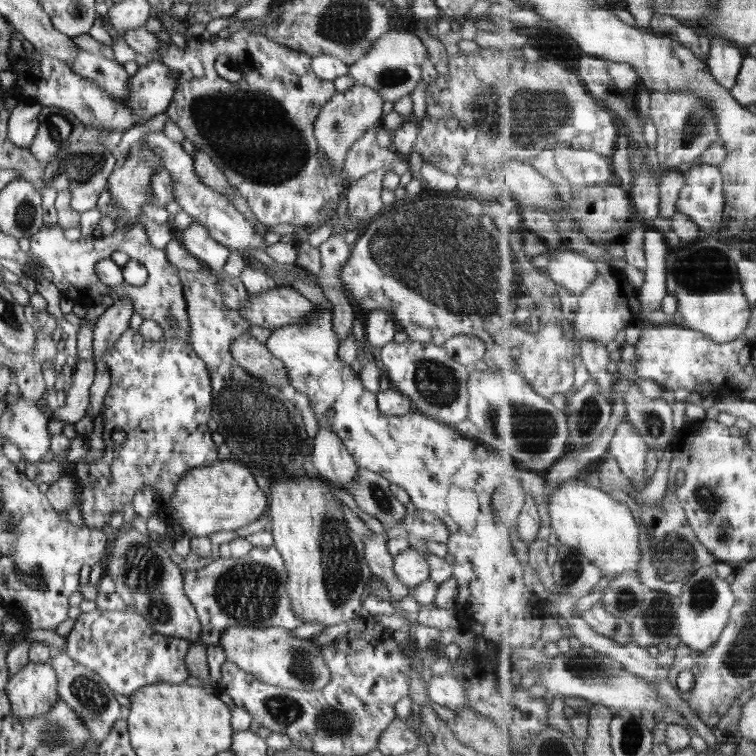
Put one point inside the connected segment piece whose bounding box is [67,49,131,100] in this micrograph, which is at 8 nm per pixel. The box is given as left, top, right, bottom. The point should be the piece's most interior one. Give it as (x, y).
(109, 74)

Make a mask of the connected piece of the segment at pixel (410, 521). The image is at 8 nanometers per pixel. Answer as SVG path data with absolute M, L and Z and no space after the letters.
M416 509L410 514L406 513L402 527L406 529L412 541L419 543L427 541L447 543L450 538L450 533L442 520L427 510Z

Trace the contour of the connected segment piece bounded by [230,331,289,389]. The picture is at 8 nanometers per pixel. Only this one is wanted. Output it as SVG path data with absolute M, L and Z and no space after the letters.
M248 331L232 341L230 350L234 360L247 373L264 380L266 385L279 389L289 385L284 362L276 358L265 344L252 337Z

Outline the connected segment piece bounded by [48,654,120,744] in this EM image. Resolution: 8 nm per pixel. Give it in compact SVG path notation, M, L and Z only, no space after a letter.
M58 654L48 662L56 670L57 693L78 716L83 720L85 728L100 744L111 731L112 725L120 716L120 704L116 701L116 693L106 686L106 681L99 678L92 670L75 663L67 654Z

